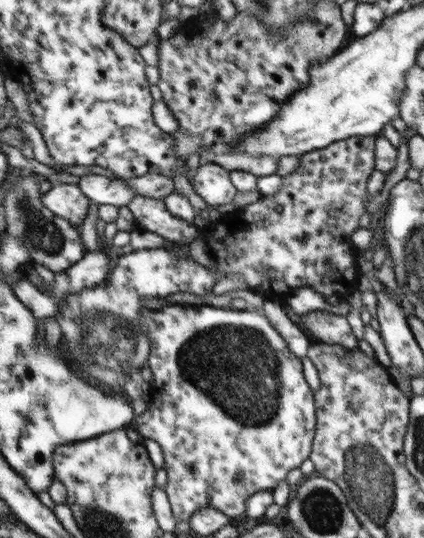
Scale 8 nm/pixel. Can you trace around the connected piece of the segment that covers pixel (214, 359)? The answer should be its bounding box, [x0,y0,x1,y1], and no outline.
[135,300,316,522]

